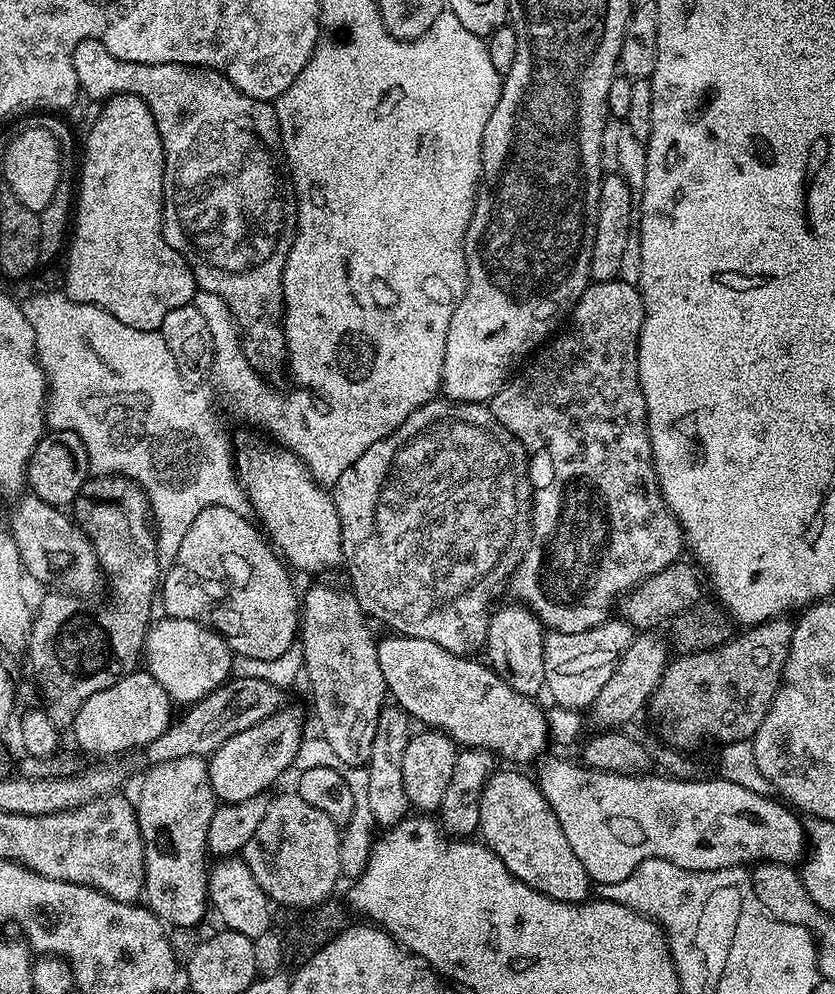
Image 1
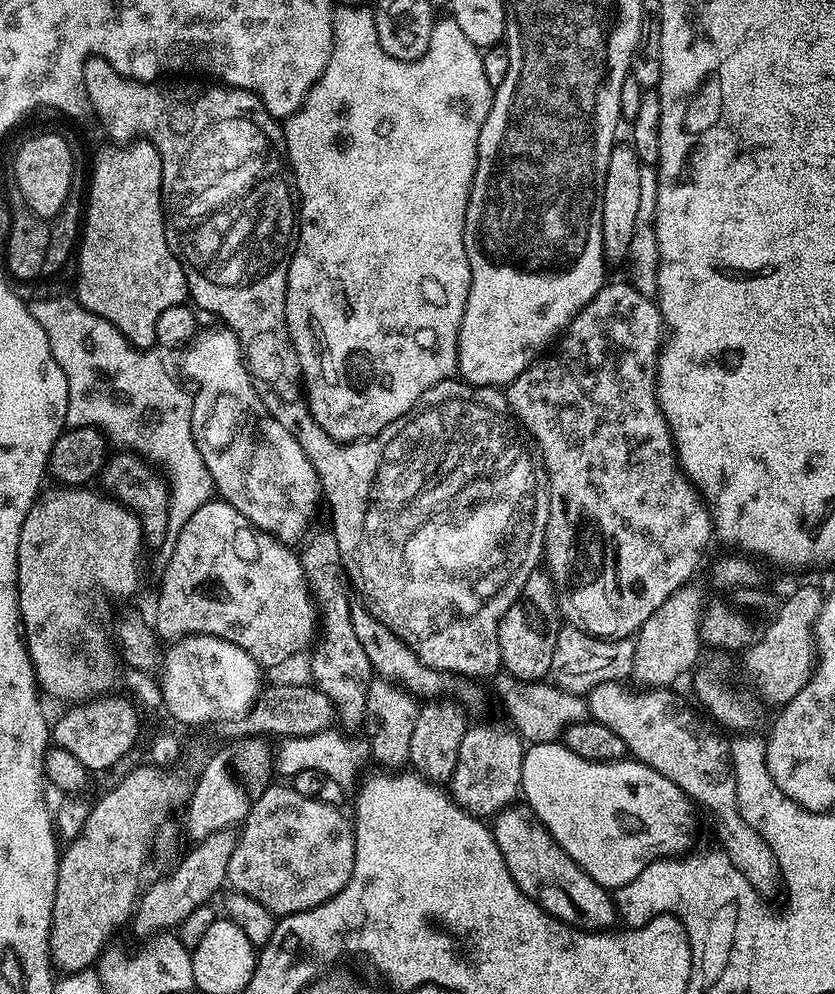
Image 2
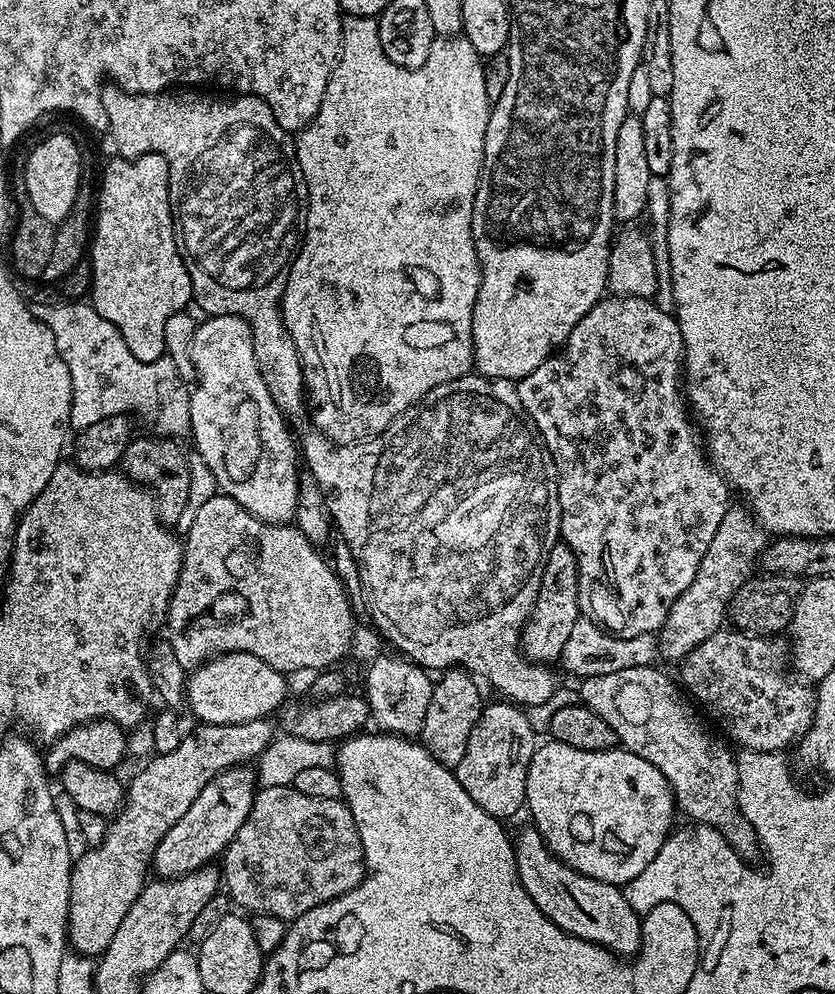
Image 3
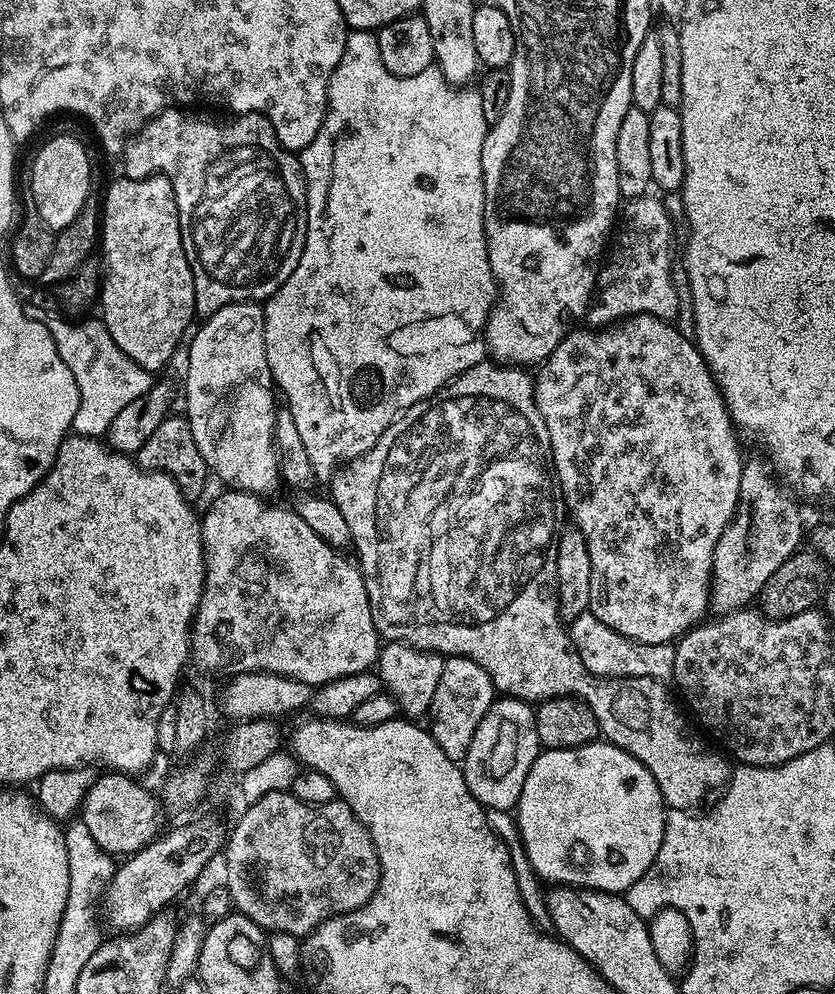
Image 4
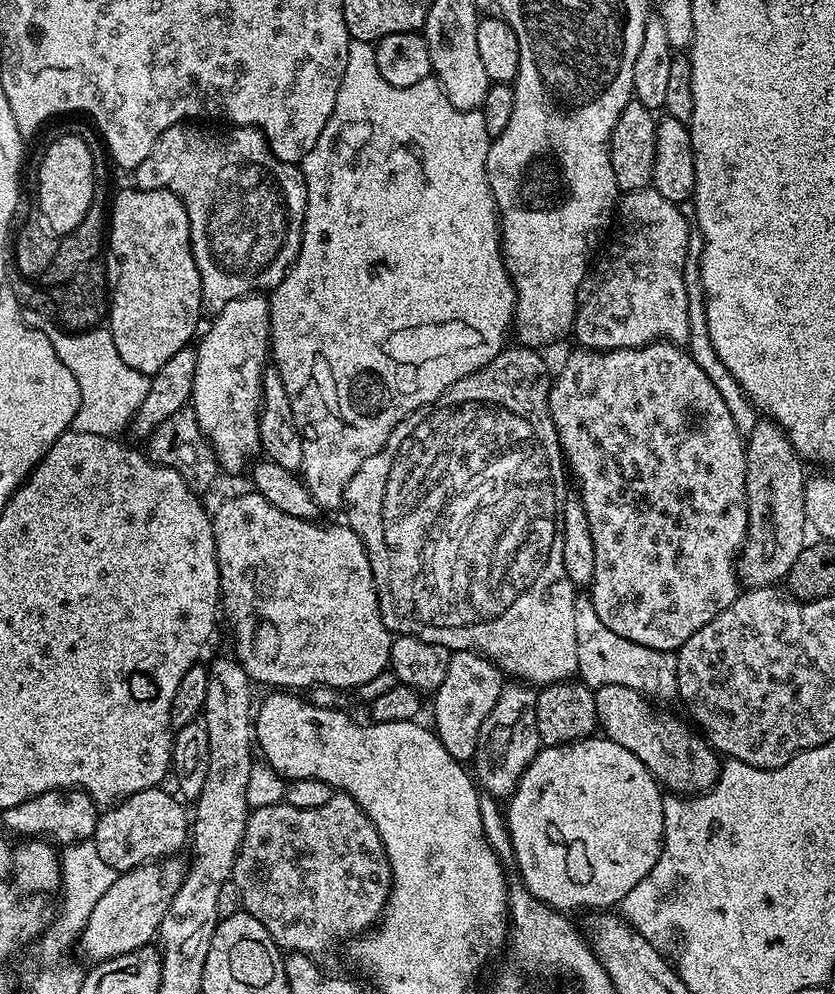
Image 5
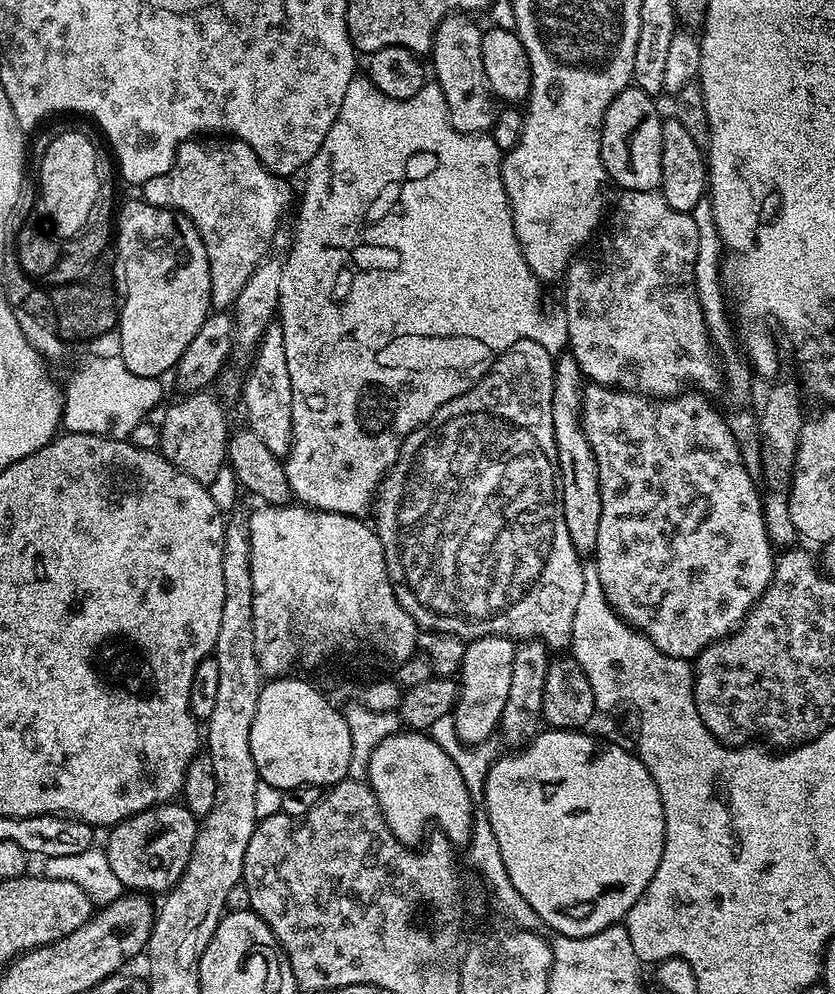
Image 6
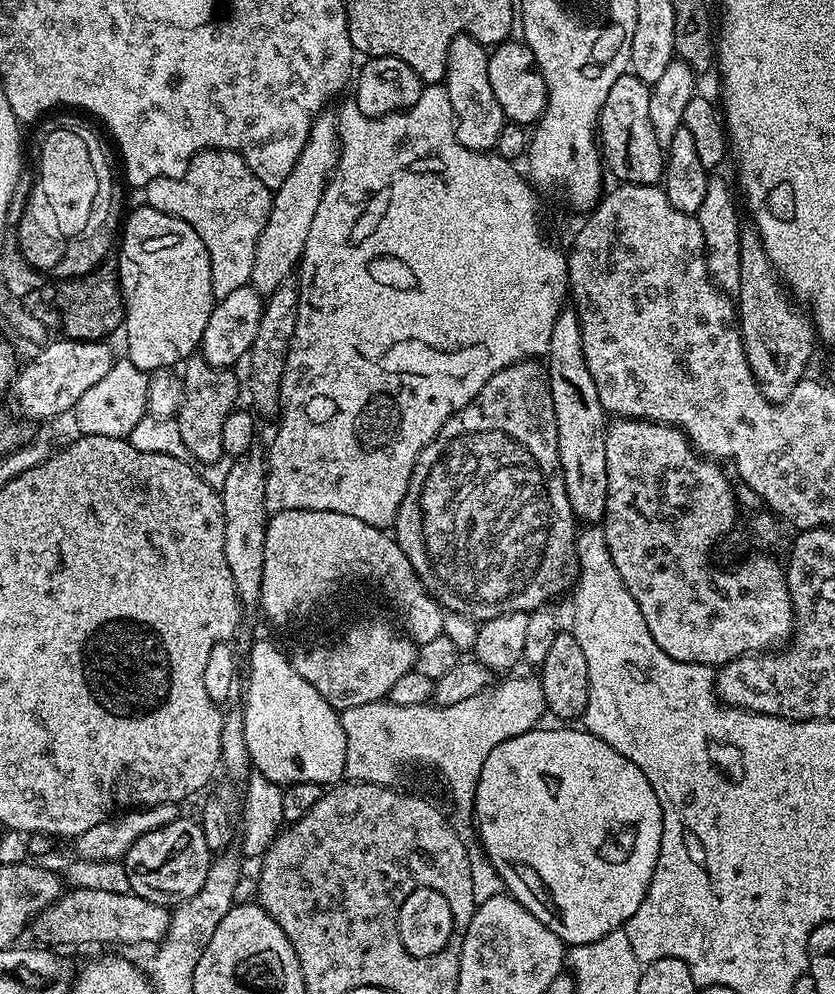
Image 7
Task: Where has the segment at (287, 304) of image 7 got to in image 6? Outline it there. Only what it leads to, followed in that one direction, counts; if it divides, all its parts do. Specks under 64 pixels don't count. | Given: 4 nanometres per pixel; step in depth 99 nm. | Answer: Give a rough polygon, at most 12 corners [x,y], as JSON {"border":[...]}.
{"border":[[265,328],[244,380],[246,426],[270,454],[292,449],[286,338]]}

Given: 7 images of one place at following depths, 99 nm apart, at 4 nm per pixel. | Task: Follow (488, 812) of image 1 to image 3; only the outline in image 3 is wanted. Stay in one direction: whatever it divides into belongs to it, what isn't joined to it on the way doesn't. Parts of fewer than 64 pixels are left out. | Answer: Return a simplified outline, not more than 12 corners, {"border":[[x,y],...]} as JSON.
{"border":[[536,827],[514,836],[518,878],[566,934],[621,958],[642,916],[615,884],[574,870]]}

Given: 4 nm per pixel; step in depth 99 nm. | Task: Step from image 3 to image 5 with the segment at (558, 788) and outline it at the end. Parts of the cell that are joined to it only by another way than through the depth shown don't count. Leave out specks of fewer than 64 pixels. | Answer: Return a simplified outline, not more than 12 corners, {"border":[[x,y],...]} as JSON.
{"border":[[607,738],[541,747],[506,804],[515,871],[612,910],[664,848],[664,796]]}

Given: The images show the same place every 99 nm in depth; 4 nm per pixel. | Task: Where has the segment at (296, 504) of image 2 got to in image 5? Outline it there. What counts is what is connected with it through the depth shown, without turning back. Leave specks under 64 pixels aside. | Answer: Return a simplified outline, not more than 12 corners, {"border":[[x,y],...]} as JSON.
{"border":[[268,296],[215,313],[190,407],[227,472],[257,459]]}

